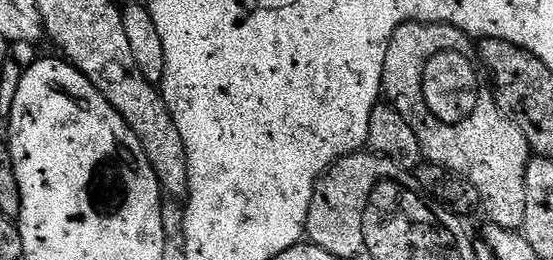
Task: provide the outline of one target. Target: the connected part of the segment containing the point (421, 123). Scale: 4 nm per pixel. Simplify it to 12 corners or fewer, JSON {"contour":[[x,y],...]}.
{"contour":[[402,23],[383,90],[424,156],[479,190],[490,222],[527,212],[527,131],[476,40]]}

